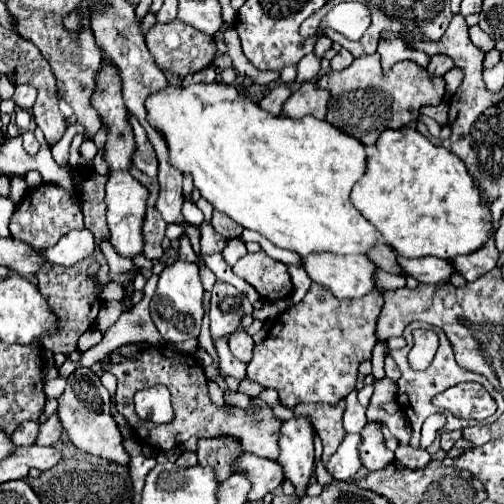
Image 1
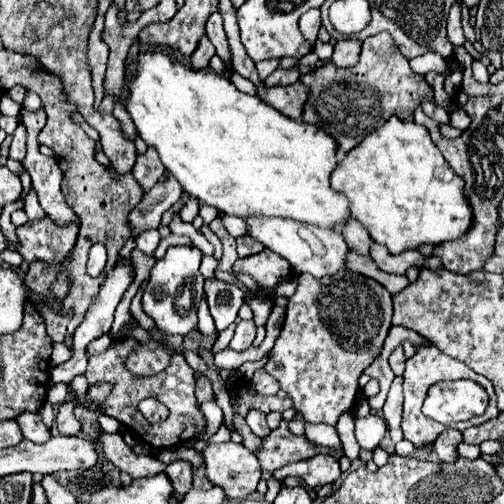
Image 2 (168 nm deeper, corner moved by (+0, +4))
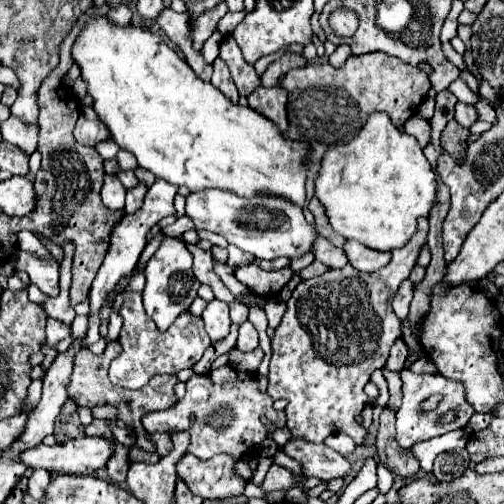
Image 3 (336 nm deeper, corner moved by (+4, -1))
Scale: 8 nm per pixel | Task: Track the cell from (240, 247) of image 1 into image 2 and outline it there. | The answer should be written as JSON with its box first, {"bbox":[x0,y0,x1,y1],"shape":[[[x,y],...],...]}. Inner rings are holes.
{"bbox":[200,256,219,280],"shape":[[[203,256],[200,272],[205,280],[214,278],[218,264],[219,260],[216,260],[213,256]]]}

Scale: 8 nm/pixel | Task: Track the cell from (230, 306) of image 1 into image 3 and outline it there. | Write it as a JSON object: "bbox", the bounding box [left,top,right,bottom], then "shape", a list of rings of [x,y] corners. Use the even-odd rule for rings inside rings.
{"bbox":[202,299,230,341],"shape":[[[212,299],[204,313],[202,313],[202,319],[204,319],[204,325],[206,325],[206,333],[210,335],[212,341],[218,341],[222,337],[228,335],[230,331],[230,315],[228,315],[228,303],[224,301],[218,301],[218,299]]]}

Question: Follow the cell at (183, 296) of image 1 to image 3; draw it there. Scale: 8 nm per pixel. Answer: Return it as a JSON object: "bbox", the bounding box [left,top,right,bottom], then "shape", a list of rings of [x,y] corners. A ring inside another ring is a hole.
{"bbox":[142,237,200,331],"shape":[[[166,237],[160,245],[160,249],[152,255],[152,259],[146,265],[146,287],[142,291],[144,309],[154,319],[154,323],[160,327],[160,331],[166,331],[174,319],[188,311],[192,301],[196,299],[196,291],[200,287],[200,281],[192,273],[192,255],[186,249],[184,241]]]}

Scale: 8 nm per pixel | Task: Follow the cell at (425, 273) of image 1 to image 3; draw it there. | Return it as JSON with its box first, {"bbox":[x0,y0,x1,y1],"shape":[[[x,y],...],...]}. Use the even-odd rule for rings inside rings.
{"bbox":[344,241,392,273],"shape":[[[346,241],[344,253],[348,255],[350,265],[356,267],[358,271],[364,271],[364,273],[378,271],[378,269],[386,267],[390,263],[390,259],[392,259],[390,253],[372,251],[372,249],[368,249],[368,247],[364,247],[362,243],[356,243],[356,241]]]}

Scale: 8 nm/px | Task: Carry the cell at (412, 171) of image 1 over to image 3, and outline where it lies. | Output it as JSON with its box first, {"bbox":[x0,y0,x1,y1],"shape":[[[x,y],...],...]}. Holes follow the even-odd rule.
{"bbox":[316,113,436,251],"shape":[[[384,113],[372,115],[372,119],[368,119],[356,139],[352,139],[344,147],[334,147],[332,151],[328,151],[316,179],[316,197],[326,207],[326,215],[334,231],[346,239],[356,239],[374,251],[392,251],[404,247],[416,233],[418,219],[430,217],[430,211],[436,205],[436,195],[436,173],[430,161],[424,157],[422,147],[412,135],[406,135],[404,131],[394,127],[394,123]]]}

